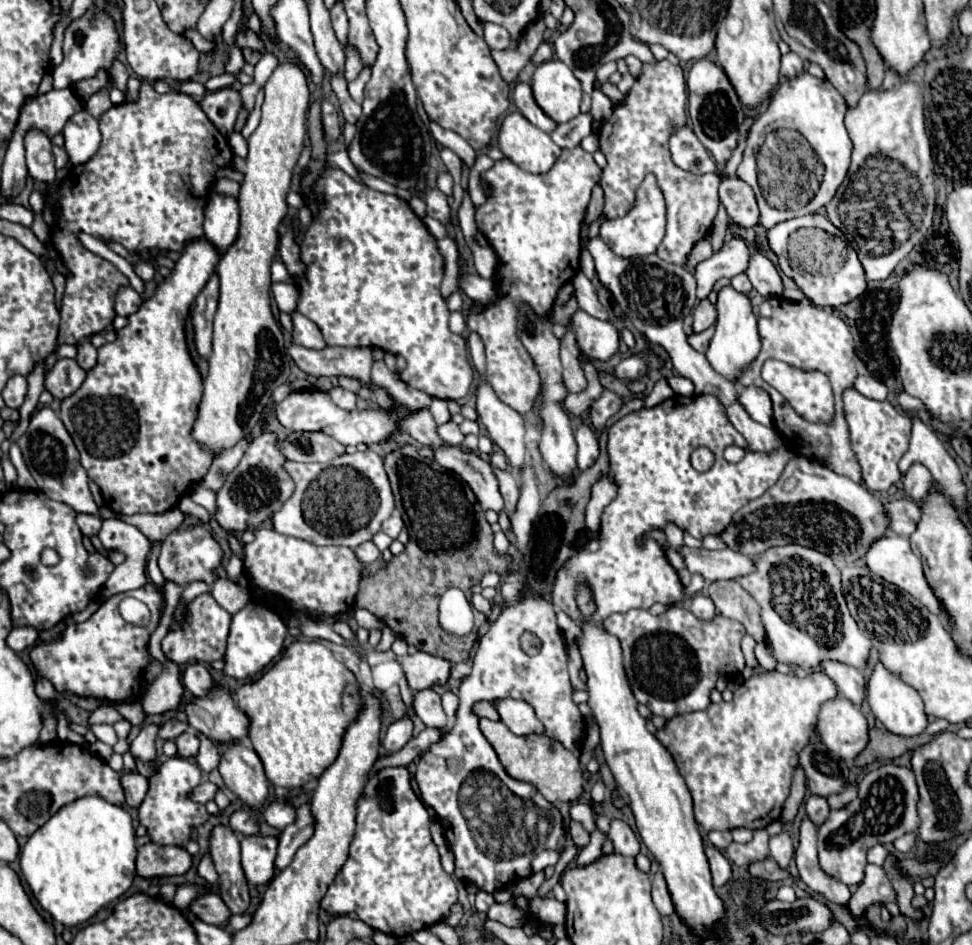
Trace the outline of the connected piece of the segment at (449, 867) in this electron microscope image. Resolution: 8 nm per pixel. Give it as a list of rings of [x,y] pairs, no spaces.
[[[441,846],[441,848],[439,848],[439,854],[441,854],[441,864],[443,864],[443,870],[445,870],[447,874],[453,874],[455,856],[453,856],[453,852],[449,850],[449,846]]]

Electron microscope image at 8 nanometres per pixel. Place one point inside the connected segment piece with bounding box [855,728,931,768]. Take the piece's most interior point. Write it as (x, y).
(882, 744)

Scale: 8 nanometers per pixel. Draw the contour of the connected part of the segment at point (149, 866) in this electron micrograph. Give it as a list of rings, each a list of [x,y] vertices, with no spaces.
[[[149,842],[139,846],[137,874],[143,878],[185,874],[193,864],[193,856],[183,846],[161,846]]]

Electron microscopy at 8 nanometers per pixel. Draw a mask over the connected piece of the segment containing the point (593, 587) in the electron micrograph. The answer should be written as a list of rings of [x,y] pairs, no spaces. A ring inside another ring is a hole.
[[[605,390],[603,396],[591,408],[593,426],[597,428],[597,431],[607,432],[609,476],[619,486],[617,498],[605,508],[603,516],[601,516],[599,550],[595,554],[573,556],[573,560],[569,560],[569,564],[565,564],[565,568],[561,568],[561,572],[557,572],[557,580],[553,580],[553,588],[551,588],[553,606],[557,610],[563,610],[575,622],[581,622],[581,624],[585,624],[585,620],[601,624],[611,614],[629,612],[633,608],[649,610],[655,602],[661,602],[661,604],[667,604],[667,606],[679,602],[681,594],[683,594],[683,584],[679,582],[675,568],[669,566],[669,560],[665,558],[665,552],[659,548],[659,544],[651,538],[643,540],[643,536],[651,528],[665,528],[667,522],[675,522],[681,530],[687,530],[695,538],[703,538],[707,534],[721,534],[725,530],[725,526],[731,522],[731,516],[741,506],[745,506],[749,500],[759,498],[767,488],[771,488],[779,480],[785,464],[795,456],[785,446],[775,448],[773,452],[751,452],[747,440],[727,420],[719,400],[715,396],[709,396],[709,394],[701,394],[701,396],[695,396],[695,398],[693,396],[689,396],[689,398],[673,396],[665,402],[661,402],[661,404],[657,404],[655,408],[649,408],[649,410],[641,408],[637,412],[631,412],[610,428],[605,428],[605,420],[611,418],[613,414],[617,414],[621,404],[623,404],[623,400],[615,392]],[[699,446],[707,446],[715,454],[715,466],[709,472],[697,472],[689,462],[691,452]],[[727,446],[743,448],[745,450],[743,460],[737,462],[737,464],[727,462],[723,458],[723,452],[725,452]],[[581,584],[591,590],[593,602],[597,606],[595,612],[589,618],[585,618],[585,614],[577,608],[577,602],[575,602],[577,588]]]

